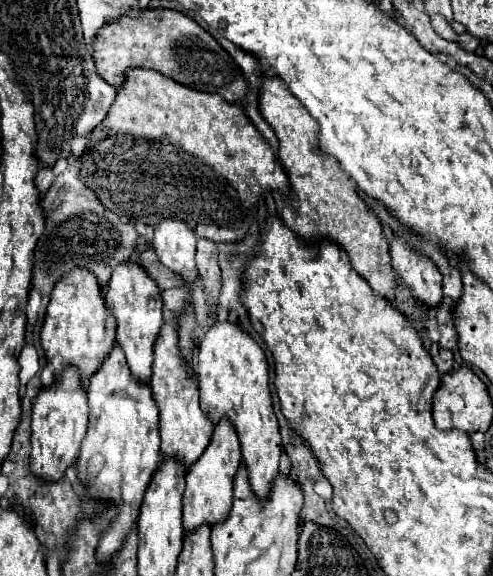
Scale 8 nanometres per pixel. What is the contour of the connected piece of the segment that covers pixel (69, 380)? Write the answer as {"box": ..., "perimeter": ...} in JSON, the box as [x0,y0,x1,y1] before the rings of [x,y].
{"box":[31,368,89,482],"perimeter":[[[69,368],[61,374],[61,380],[51,388],[43,388],[33,400],[33,434],[31,434],[31,472],[41,480],[57,482],[63,478],[65,470],[77,460],[81,442],[87,432],[89,406],[87,392],[81,388],[79,372]]]}

